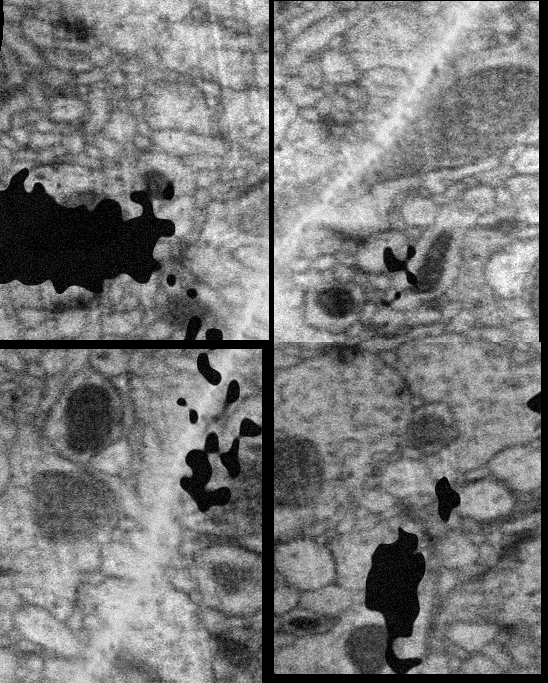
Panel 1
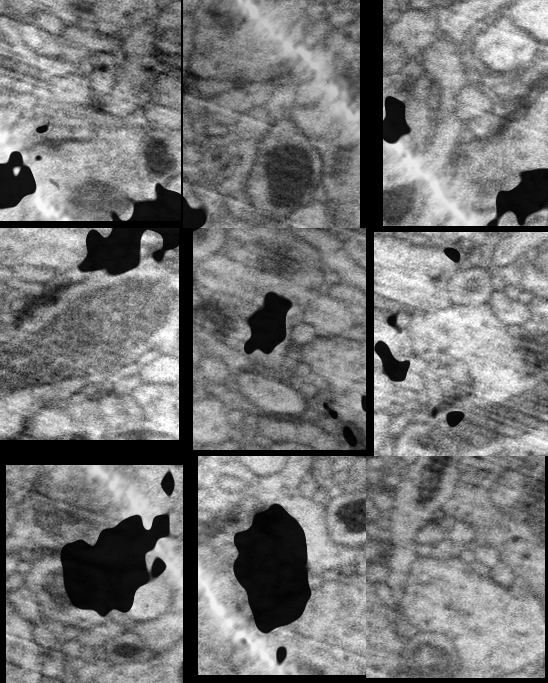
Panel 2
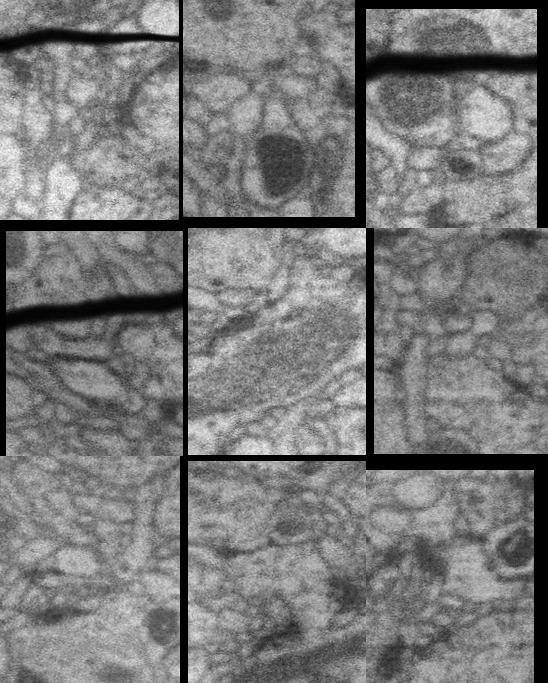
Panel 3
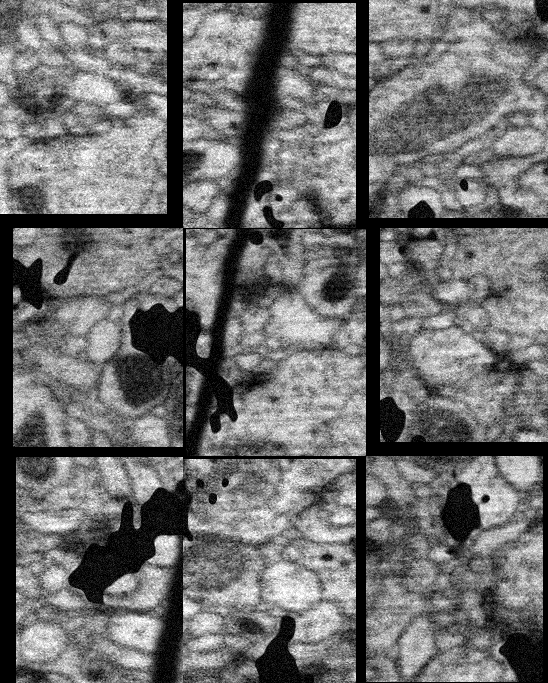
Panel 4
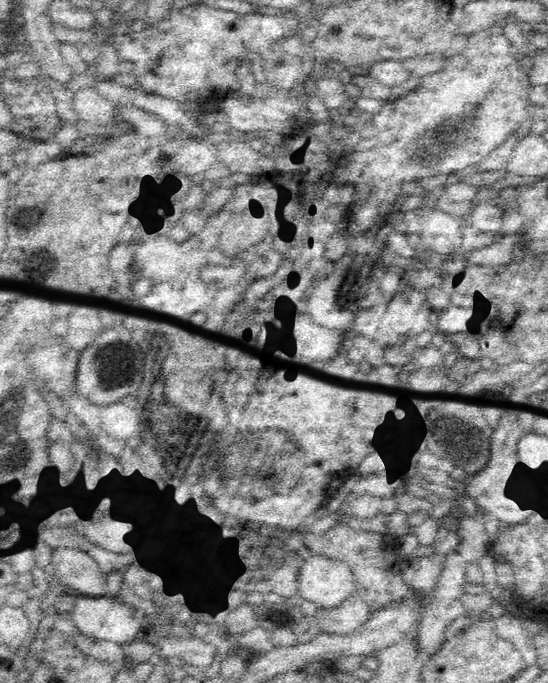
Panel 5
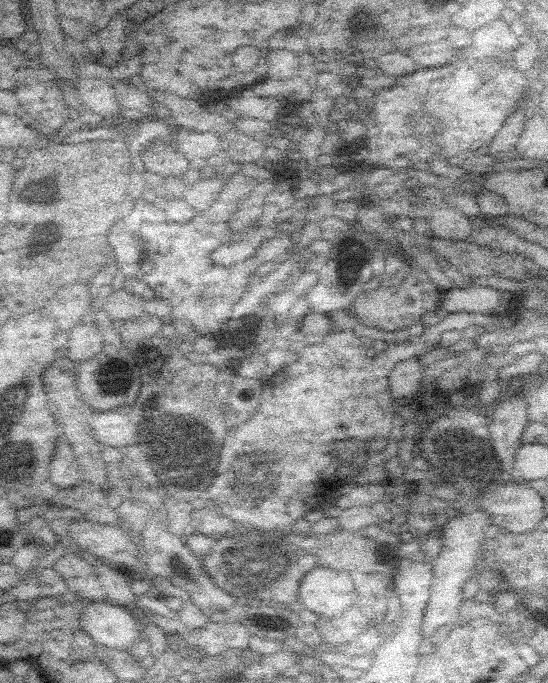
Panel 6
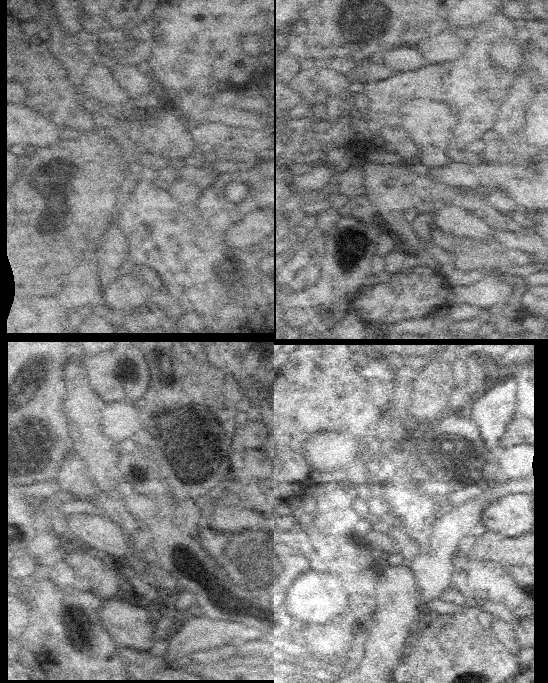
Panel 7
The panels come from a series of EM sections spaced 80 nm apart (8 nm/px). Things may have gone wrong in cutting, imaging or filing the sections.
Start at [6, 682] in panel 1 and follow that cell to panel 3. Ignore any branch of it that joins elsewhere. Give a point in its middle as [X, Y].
[11, 397]

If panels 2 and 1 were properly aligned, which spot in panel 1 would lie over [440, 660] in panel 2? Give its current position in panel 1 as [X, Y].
[444, 429]

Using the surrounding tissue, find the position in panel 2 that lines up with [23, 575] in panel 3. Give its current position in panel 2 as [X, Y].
[19, 102]

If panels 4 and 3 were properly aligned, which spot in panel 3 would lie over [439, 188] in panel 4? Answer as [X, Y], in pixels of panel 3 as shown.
[278, 437]

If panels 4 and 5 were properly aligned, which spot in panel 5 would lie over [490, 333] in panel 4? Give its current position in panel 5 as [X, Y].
[487, 364]

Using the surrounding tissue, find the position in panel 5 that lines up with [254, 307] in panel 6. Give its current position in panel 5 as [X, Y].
[250, 322]

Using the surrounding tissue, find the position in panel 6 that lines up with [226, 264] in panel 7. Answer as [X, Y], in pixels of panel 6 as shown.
[219, 273]

